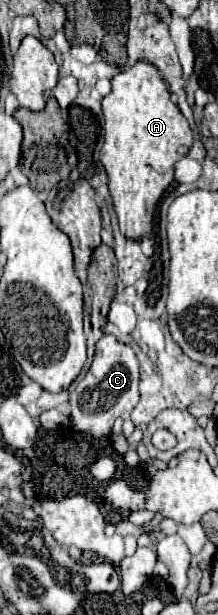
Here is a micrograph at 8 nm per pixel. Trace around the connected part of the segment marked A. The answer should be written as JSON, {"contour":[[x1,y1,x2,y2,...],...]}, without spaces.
{"contour":[[137,62,133,68,117,74,113,80,113,90,103,98,103,114,105,114,105,144,101,150,101,162,109,176,109,192,113,198,113,208,119,220,121,234,125,238,137,238,151,234,153,218,161,196,167,186,173,182,173,164,183,158,193,142,193,134,189,122,179,112,179,108,169,100,167,84,157,74,157,68,147,62]]}

